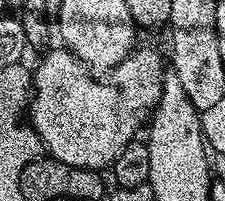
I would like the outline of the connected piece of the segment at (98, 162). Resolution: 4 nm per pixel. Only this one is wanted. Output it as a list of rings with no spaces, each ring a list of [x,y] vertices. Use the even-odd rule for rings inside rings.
[[[138,45],[115,69],[117,87],[113,83],[104,83],[104,78],[91,73],[90,68],[75,58],[69,51],[46,50],[41,60],[31,71],[31,98],[27,104],[27,122],[37,134],[40,146],[47,150],[48,158],[63,161],[63,165],[75,165],[75,169],[101,171],[112,168],[115,157],[123,153],[128,143],[138,138],[137,130],[141,127],[141,118],[148,116],[157,108],[163,93],[163,77],[167,63],[153,47]]]

